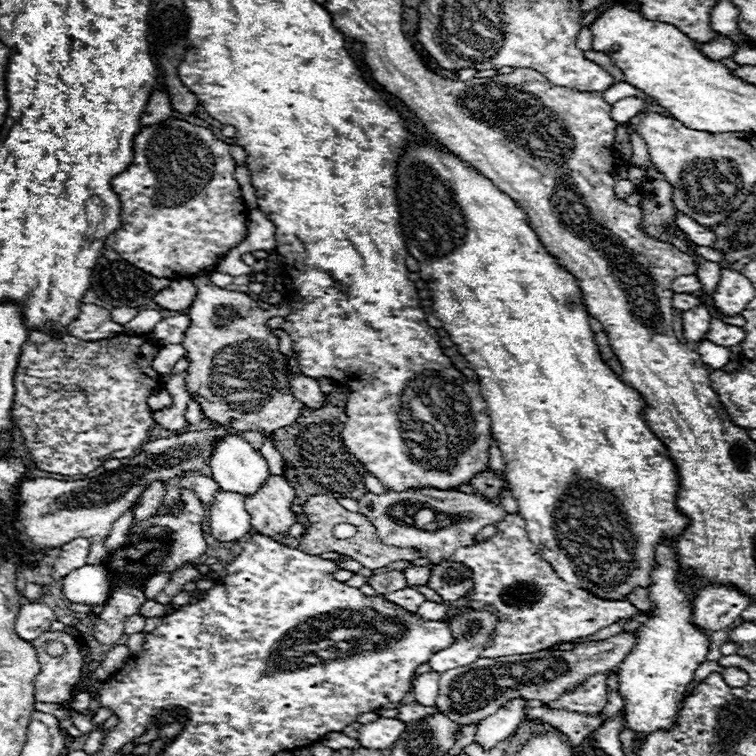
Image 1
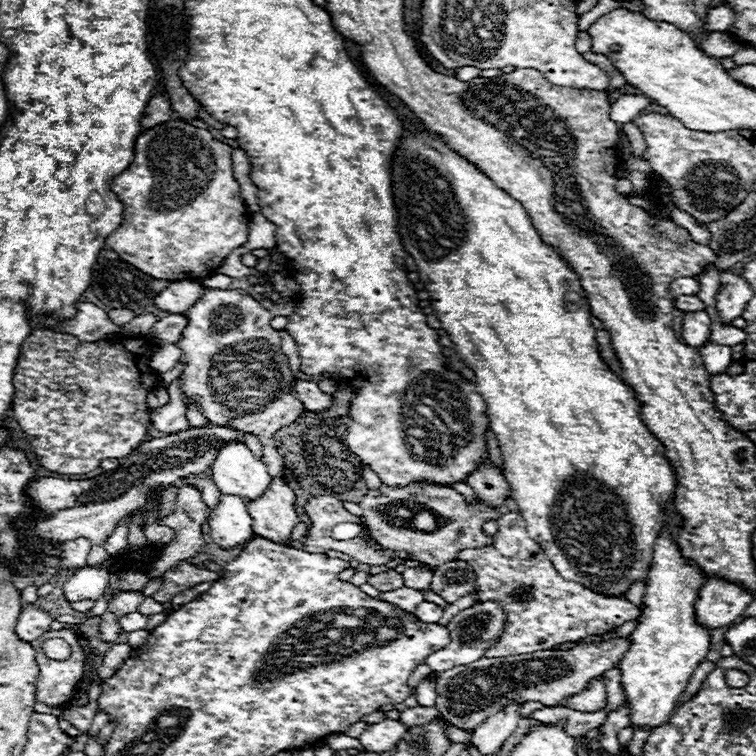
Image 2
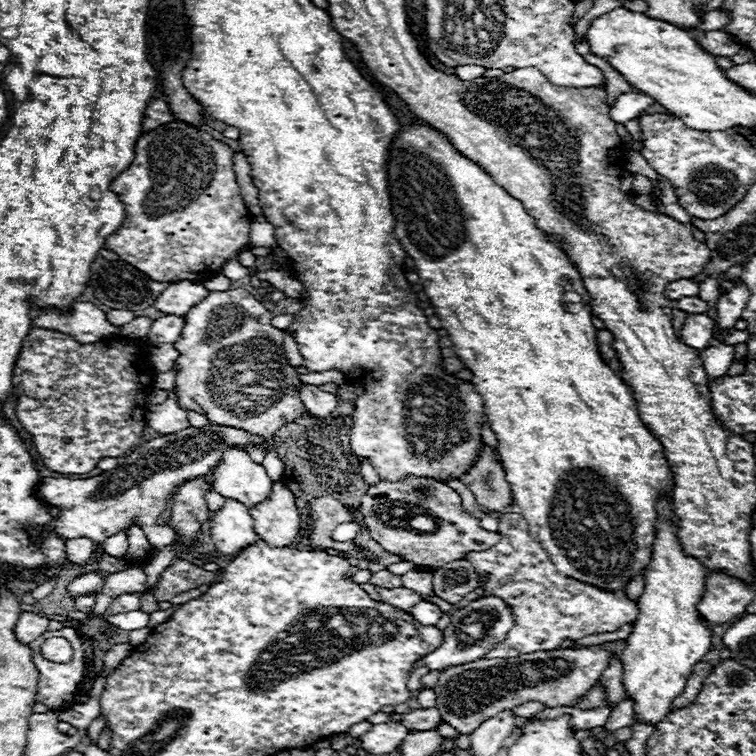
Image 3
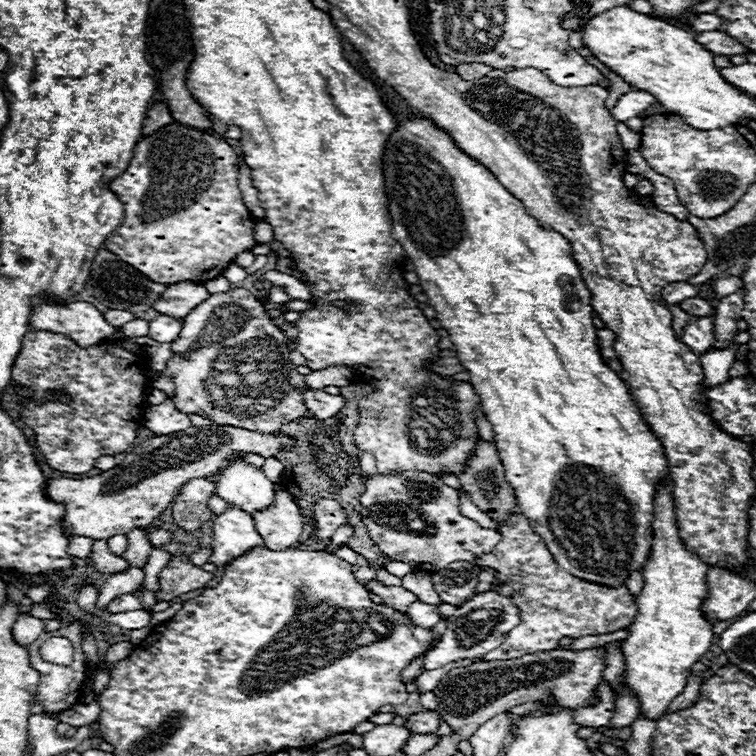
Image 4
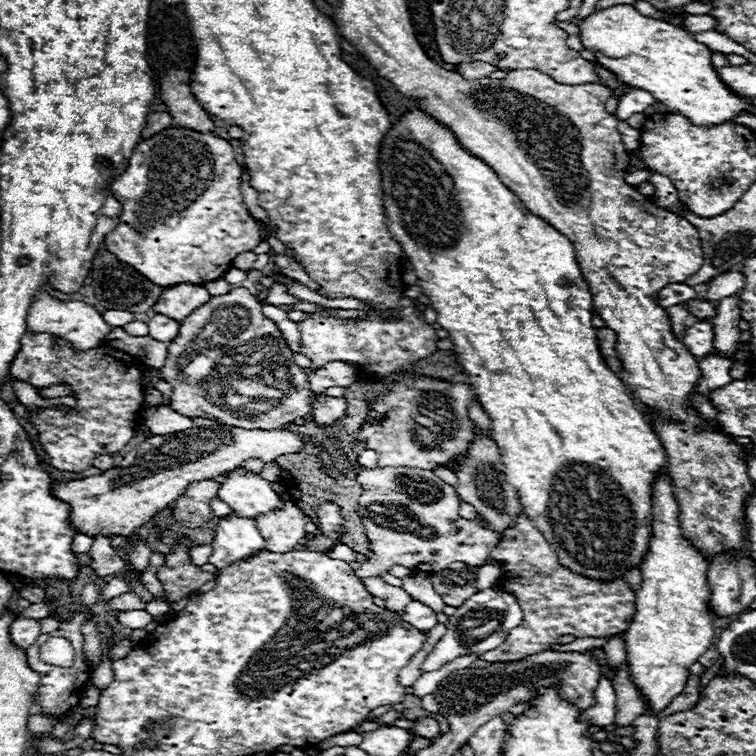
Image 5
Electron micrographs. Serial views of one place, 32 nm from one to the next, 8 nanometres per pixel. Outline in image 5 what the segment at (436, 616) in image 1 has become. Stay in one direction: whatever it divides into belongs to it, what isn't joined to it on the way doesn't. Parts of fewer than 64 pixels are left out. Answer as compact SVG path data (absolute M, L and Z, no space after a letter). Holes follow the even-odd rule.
M410 600L406 604L406 608L400 612L400 620L404 620L406 624L414 626L424 634L430 634L430 630L438 624L436 612L418 600Z

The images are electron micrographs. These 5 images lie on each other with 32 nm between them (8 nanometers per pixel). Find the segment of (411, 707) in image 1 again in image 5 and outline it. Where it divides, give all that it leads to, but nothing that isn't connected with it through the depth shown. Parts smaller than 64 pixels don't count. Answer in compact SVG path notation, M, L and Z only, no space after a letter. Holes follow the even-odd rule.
M422 718L418 720L418 726L414 728L414 734L418 736L424 736L428 740L438 740L442 734L440 734L440 726L434 718Z

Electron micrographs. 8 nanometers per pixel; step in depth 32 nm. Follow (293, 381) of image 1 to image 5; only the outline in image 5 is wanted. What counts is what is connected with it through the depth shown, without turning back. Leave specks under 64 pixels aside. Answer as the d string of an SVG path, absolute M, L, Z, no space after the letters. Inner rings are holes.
M316 394L318 396L318 404L314 406L312 412L312 420L316 424L324 424L324 426L334 426L338 420L342 420L346 416L346 402L344 398L330 398L324 394Z

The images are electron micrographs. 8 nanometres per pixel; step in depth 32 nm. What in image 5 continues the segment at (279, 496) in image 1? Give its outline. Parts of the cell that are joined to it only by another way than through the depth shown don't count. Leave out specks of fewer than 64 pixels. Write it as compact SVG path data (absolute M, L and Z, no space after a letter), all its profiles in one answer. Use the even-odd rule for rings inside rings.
M280 494L280 498L284 500L282 510L260 516L256 520L256 526L266 540L266 550L282 554L292 552L298 544L302 544L306 536L306 516L296 506L292 506L284 494Z

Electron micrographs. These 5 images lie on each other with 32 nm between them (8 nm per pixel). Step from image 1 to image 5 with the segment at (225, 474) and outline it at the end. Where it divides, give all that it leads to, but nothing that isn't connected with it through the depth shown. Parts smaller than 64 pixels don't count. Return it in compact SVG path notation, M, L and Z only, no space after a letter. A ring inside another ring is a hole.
M242 468L230 472L220 486L220 500L242 518L256 520L260 514L274 512L282 506L280 496L272 490L270 482L260 476L242 474Z

